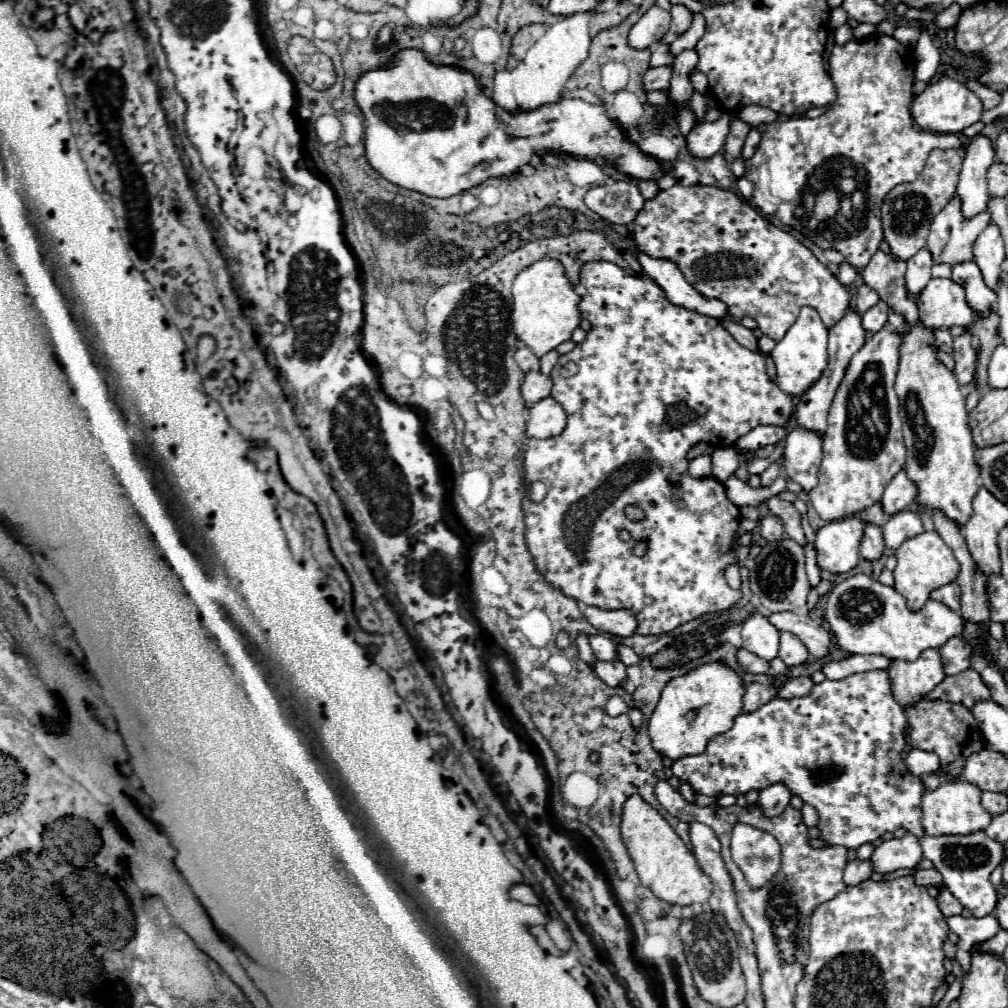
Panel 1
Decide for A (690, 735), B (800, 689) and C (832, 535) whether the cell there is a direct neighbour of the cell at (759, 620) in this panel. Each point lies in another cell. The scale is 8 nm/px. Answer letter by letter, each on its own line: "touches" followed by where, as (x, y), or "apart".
A: apart
B: apart
C: apart

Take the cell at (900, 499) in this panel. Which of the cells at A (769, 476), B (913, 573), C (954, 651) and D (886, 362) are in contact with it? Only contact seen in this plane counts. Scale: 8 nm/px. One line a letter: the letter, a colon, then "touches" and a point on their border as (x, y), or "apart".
A: apart
B: apart
C: apart
D: touches (889, 482)

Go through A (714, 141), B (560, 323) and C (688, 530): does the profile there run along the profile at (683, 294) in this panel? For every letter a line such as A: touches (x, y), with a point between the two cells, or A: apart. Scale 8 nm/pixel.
A: apart
B: apart
C: touches (675, 304)

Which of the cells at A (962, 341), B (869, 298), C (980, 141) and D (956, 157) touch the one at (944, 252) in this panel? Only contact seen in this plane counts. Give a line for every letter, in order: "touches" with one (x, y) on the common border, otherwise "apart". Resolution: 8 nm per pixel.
A: apart
B: apart
C: touches (962, 211)
D: touches (932, 219)

